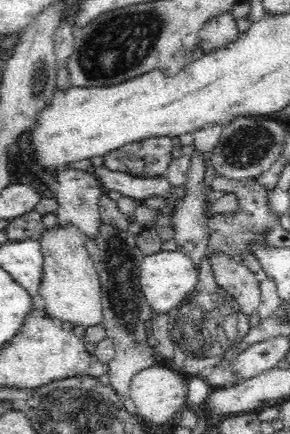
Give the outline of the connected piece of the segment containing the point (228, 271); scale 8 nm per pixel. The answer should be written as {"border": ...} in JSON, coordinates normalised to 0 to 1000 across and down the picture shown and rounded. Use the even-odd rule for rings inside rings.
{"border":[[[728,581],[710,590],[741,647],[803,682],[831,717],[852,728],[886,719],[900,700],[900,636],[776,583]]]}

